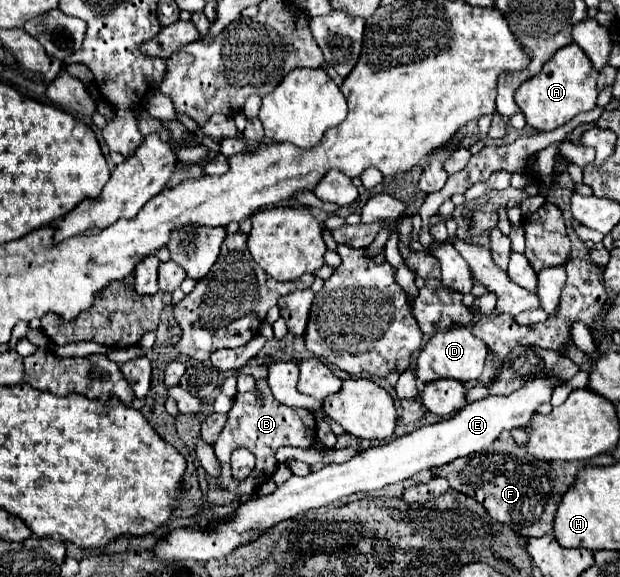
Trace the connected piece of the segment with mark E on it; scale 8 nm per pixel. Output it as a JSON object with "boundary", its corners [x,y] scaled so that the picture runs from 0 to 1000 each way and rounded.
{"boundary":[[[894,650],[852,657],[845,664],[845,671],[839,671],[835,678],[829,678],[823,685],[787,685],[784,692],[752,702],[748,709],[742,709],[735,716],[735,723],[729,723],[723,730],[684,737],[684,740],[665,747],[661,754],[642,757],[623,771],[590,778],[581,789],[568,792],[561,802],[526,806],[510,820],[497,820],[494,827],[471,823],[439,858],[429,858],[429,861],[416,858],[413,865],[390,872],[374,893],[358,899],[345,917],[335,917],[335,920],[281,917],[274,927],[261,931],[252,941],[248,955],[258,969],[271,969],[271,972],[277,972],[277,969],[335,972],[335,969],[365,965],[381,948],[416,934],[445,906],[468,899],[481,889],[532,875],[532,872],[545,868],[548,861],[558,861],[568,854],[600,854],[600,851],[616,847],[629,837],[652,834],[684,813],[710,809],[710,806],[729,802],[739,792],[755,792],[761,785],[774,785],[790,768],[797,768],[810,747],[826,747],[829,740],[852,737],[858,719],[865,716],[865,709],[877,698],[887,698],[890,678],[903,664],[906,664],[906,657],[900,657]]]}

